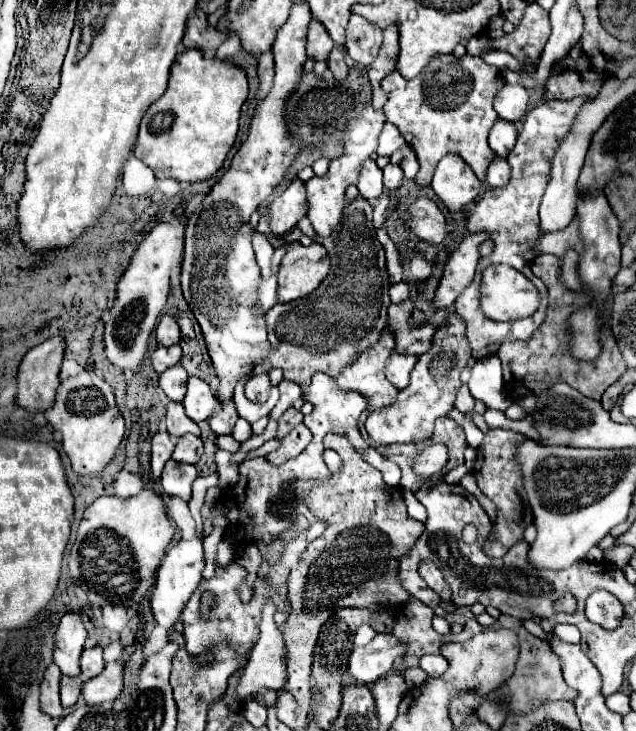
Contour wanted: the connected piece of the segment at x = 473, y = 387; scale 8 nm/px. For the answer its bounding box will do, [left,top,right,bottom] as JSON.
[468,355,512,411]

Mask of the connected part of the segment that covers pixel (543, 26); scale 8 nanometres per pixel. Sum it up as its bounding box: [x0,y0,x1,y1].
[488,3,550,61]

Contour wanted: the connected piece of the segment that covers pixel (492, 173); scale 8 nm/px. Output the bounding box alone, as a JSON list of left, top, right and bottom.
[486,157,510,187]

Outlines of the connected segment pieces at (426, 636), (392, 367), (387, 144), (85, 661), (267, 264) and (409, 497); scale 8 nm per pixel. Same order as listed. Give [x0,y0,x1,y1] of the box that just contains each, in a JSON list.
[[392,599,484,657],[385,353,416,389],[378,123,404,155],[80,647,104,677],[252,232,275,278],[404,489,426,521]]

